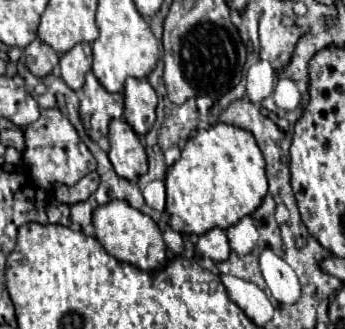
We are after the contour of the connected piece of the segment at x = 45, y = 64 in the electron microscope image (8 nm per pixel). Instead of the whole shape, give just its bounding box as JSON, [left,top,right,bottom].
[25,38,59,76]

